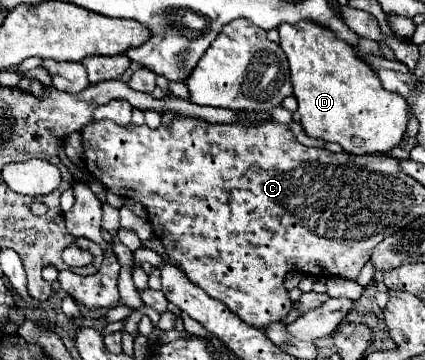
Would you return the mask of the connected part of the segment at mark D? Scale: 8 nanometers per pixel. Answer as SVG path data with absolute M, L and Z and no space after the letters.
M300 21L296 25L282 23L278 27L278 33L280 33L280 47L288 57L294 97L298 99L300 123L306 135L324 141L336 141L348 153L354 155L386 153L400 143L408 123L408 103L402 95L384 89L376 71L370 67L370 63L366 63L362 57L356 55L350 43L344 43L344 39L340 39L334 31L314 21Z

